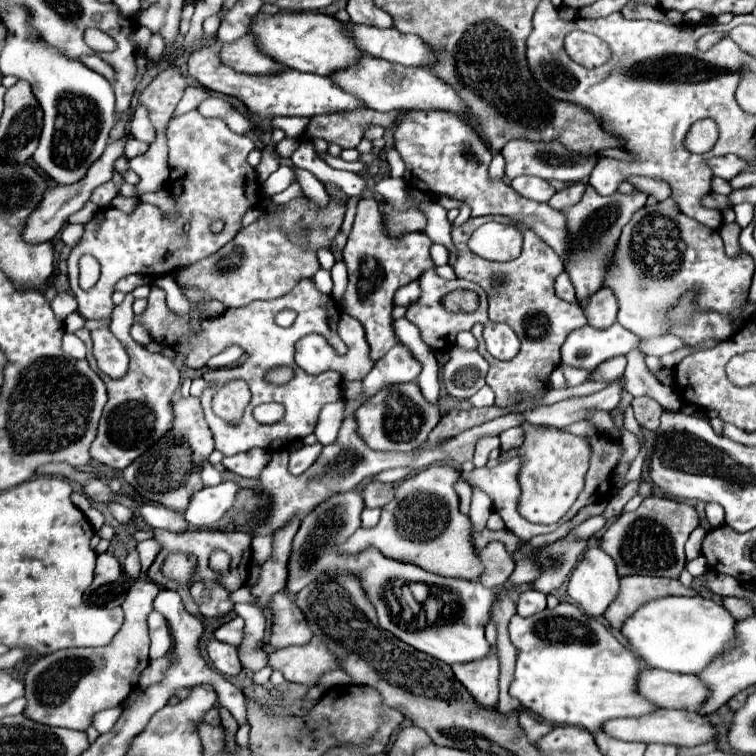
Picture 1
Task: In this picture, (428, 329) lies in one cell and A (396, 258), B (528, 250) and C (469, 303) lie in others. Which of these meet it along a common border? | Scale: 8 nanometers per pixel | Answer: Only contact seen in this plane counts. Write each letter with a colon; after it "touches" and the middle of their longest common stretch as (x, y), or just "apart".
A: touches (424, 271)
B: touches (482, 289)
C: touches (461, 310)

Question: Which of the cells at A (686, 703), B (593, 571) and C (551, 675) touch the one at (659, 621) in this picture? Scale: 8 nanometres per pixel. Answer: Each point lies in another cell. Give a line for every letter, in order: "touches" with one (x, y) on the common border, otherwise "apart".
A: touches (674, 671)
B: apart
C: touches (635, 652)

